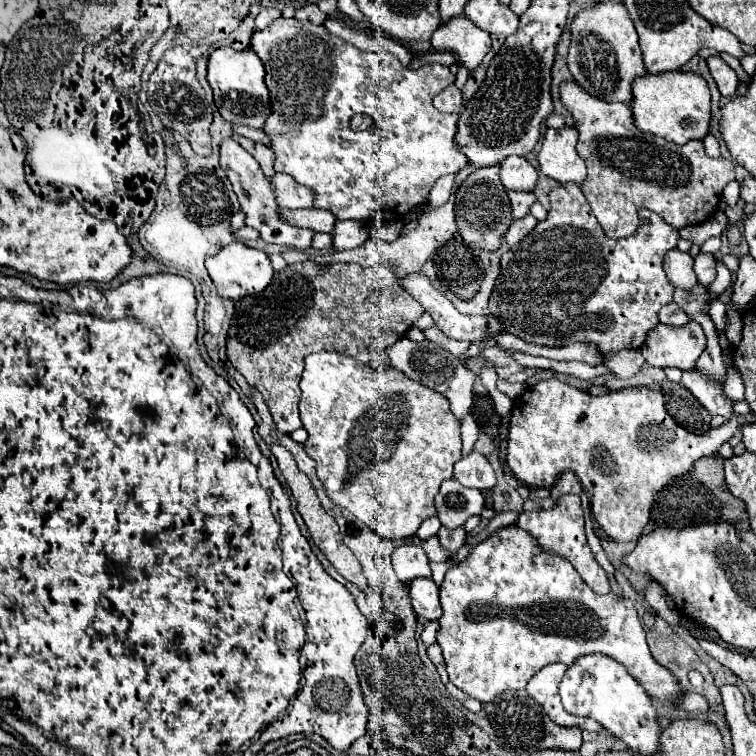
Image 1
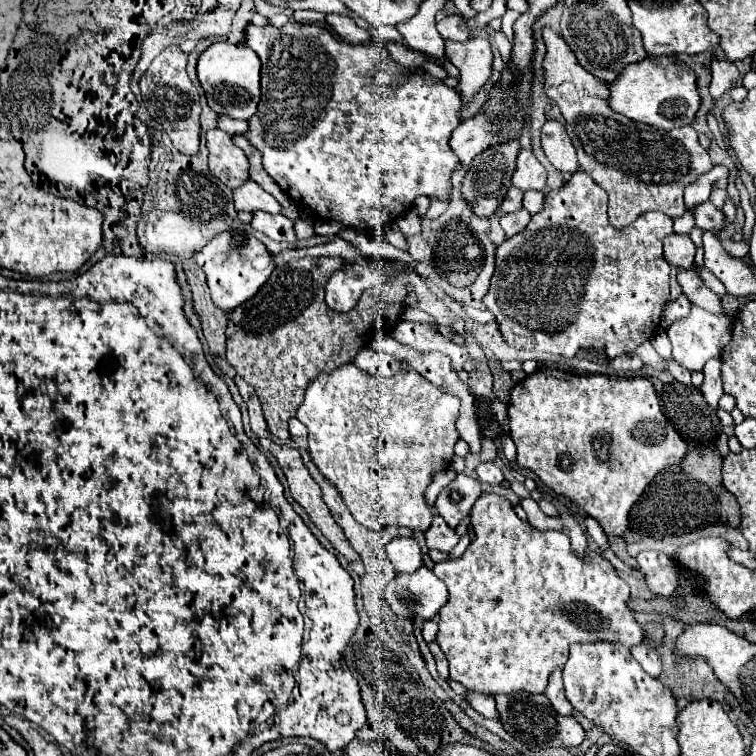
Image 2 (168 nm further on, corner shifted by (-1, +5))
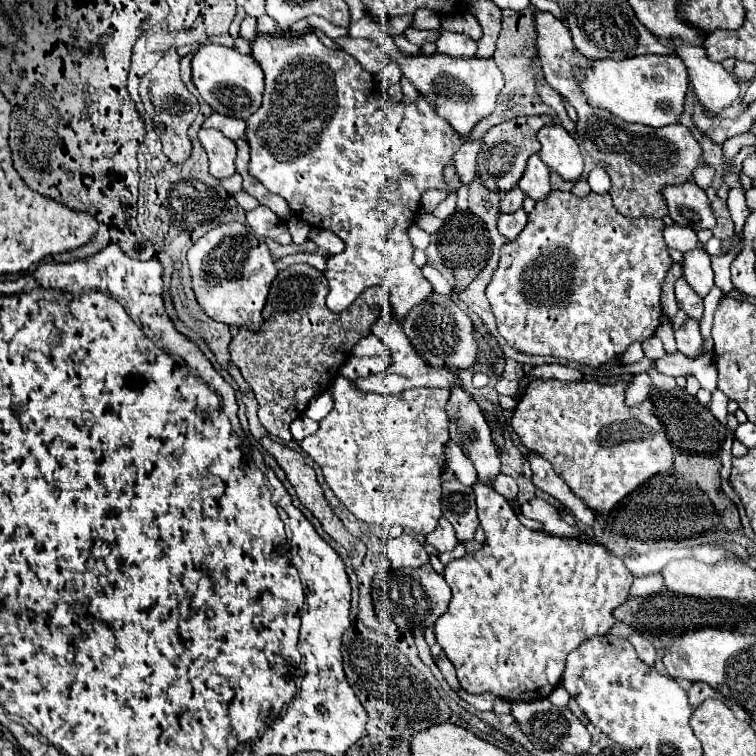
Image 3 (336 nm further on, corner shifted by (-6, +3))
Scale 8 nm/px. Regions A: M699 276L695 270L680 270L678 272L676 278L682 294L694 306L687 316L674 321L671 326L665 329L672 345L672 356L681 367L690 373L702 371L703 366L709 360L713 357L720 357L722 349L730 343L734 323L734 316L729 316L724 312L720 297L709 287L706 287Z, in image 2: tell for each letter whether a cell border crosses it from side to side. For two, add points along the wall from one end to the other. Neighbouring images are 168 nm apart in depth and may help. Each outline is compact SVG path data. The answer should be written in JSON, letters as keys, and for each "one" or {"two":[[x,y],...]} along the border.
{"A":{"two":[[694,306],[702,307],[711,312],[723,313]]}}

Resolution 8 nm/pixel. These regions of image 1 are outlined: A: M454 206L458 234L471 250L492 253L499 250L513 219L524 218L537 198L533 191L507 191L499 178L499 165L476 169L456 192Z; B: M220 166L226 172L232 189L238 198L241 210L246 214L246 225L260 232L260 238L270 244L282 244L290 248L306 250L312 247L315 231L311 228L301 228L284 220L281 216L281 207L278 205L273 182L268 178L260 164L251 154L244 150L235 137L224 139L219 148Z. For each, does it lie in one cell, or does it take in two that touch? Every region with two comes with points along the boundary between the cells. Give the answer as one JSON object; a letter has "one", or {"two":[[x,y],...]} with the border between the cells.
{"A":{"two":[[507,191],[506,194],[513,218]]},"B":"one"}

